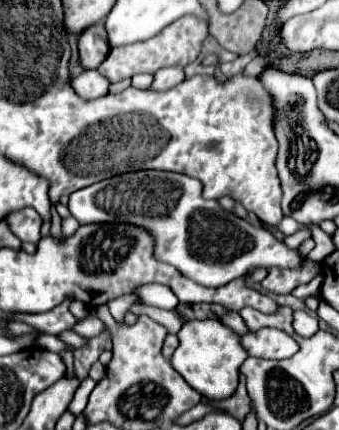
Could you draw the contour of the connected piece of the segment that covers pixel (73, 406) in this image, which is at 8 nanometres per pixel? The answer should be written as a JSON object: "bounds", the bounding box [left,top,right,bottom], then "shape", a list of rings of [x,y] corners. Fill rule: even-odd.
{"bounds":[68,378,96,414],"shape":[[[86,378],[86,380],[82,380],[82,384],[80,384],[80,388],[76,390],[76,394],[74,394],[74,400],[70,402],[70,406],[68,406],[68,410],[72,412],[72,414],[80,414],[80,412],[84,412],[84,408],[86,408],[86,404],[88,404],[88,396],[90,396],[90,392],[92,392],[92,388],[96,386],[96,382],[92,380],[92,378]]]}

